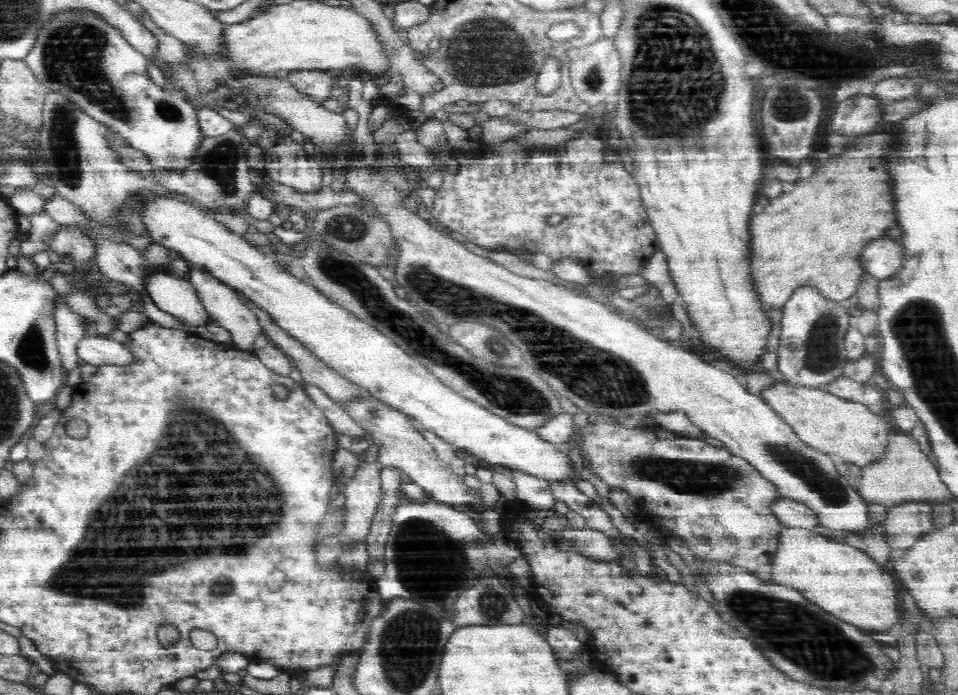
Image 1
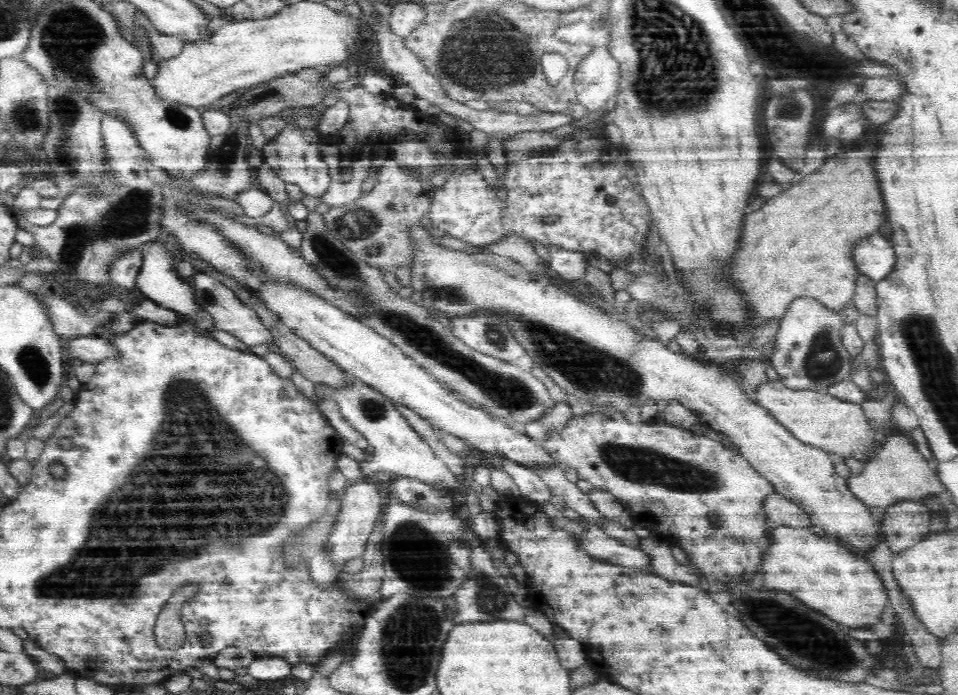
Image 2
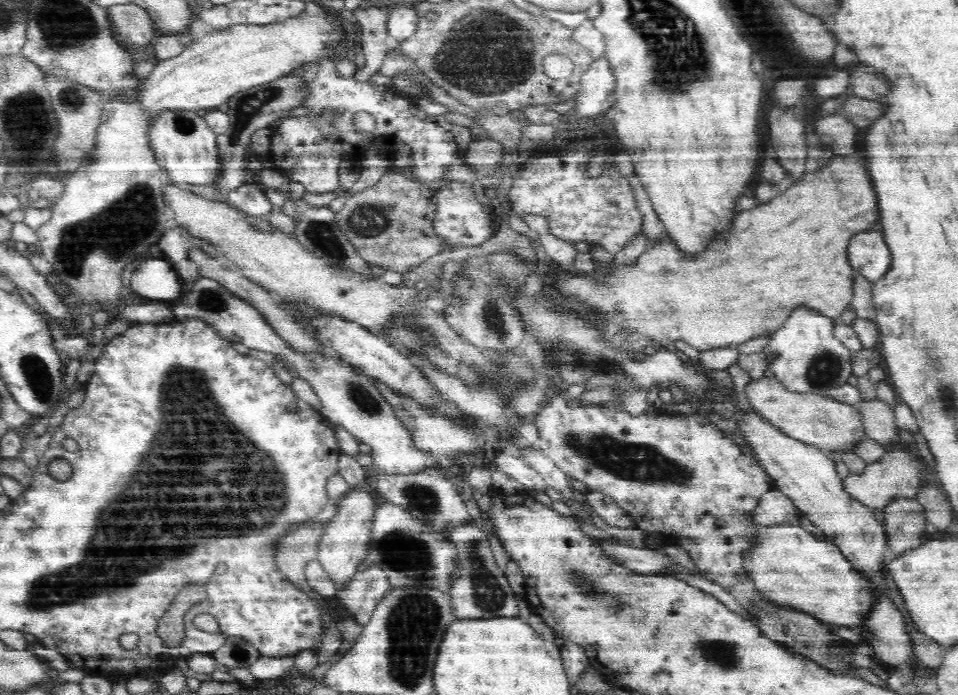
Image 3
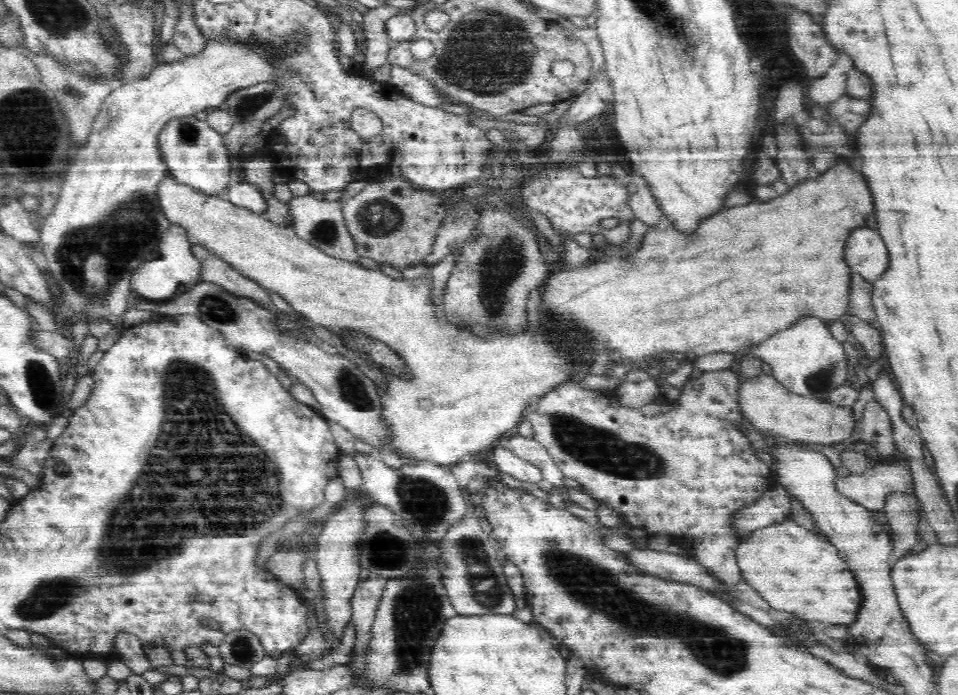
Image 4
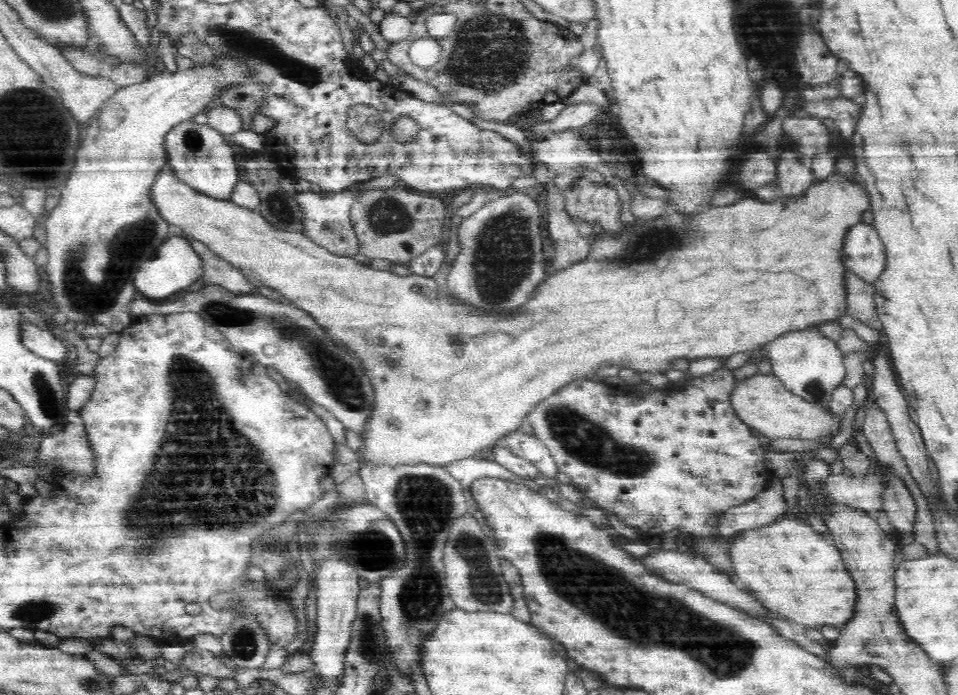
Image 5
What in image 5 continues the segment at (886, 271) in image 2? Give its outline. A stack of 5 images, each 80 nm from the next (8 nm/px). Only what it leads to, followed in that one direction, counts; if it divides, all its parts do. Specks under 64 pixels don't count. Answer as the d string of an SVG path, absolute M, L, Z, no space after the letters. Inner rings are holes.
M860 224L848 232L843 262L848 270L871 284L884 272L887 264L886 248L872 226Z

